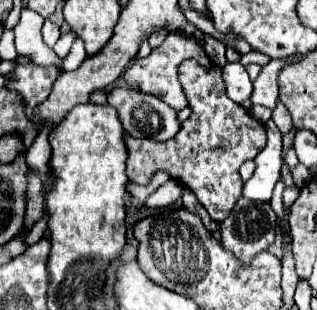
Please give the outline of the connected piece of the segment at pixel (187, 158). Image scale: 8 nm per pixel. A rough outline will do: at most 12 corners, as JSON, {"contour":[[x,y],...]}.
{"contour":[[184,61],[192,115],[162,143],[126,135],[130,181],[158,171],[220,223],[266,127],[220,67]]}

